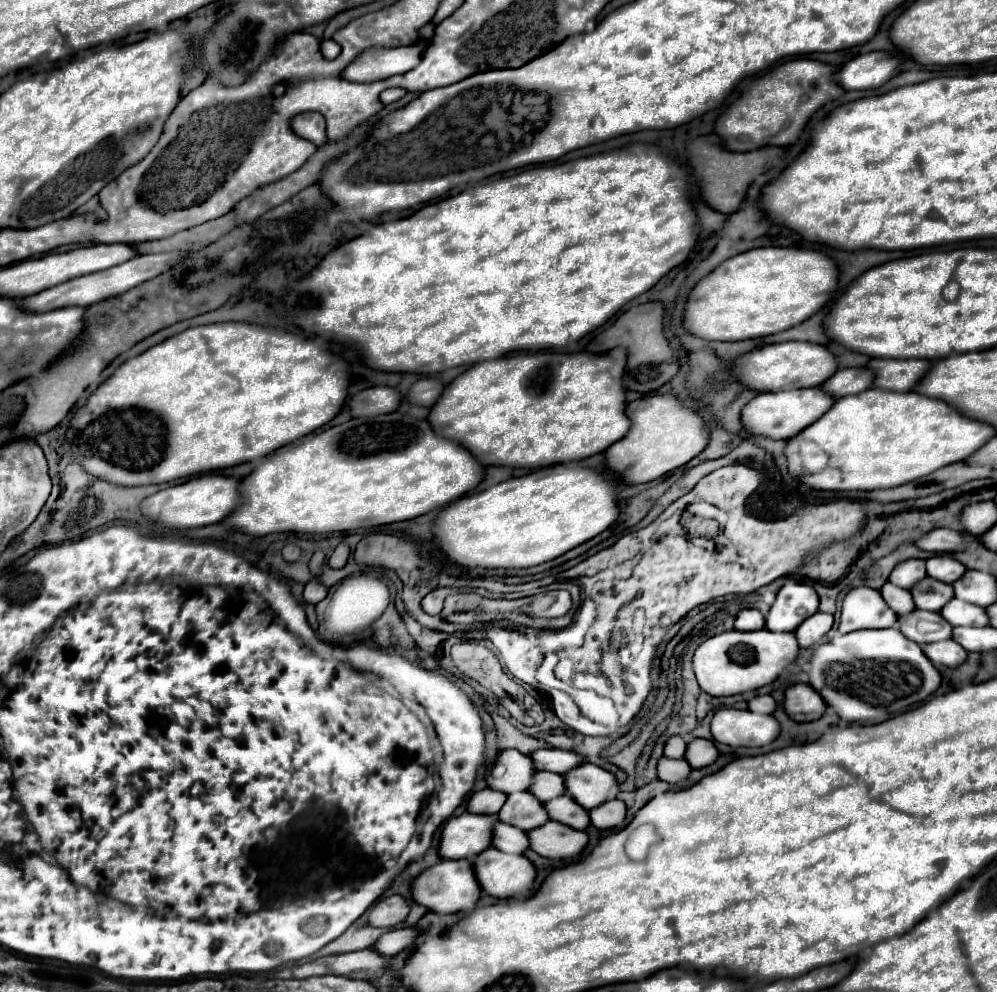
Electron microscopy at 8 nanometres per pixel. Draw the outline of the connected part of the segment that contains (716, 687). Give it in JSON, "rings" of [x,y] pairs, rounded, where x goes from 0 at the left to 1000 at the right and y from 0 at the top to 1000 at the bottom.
{"rings":[[[730,635],[704,647],[696,657],[696,677],[700,690],[712,702],[736,702],[750,696],[760,696],[780,683],[780,679],[800,661],[800,647],[794,637],[758,637]]]}

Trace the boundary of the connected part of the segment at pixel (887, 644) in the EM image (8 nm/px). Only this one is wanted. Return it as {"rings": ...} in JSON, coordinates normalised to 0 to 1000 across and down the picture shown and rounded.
{"rings":[[[901,633],[839,641],[816,653],[812,669],[810,690],[849,728],[887,728],[915,710],[927,708],[943,692],[943,677]]]}

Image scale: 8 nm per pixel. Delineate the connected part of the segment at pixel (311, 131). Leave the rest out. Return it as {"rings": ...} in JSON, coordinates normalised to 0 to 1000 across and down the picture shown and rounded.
{"rings":[[[303,113],[299,115],[297,119],[293,119],[293,131],[315,143],[317,147],[323,147],[329,143],[327,139],[327,123],[325,123],[325,117],[321,113]]]}

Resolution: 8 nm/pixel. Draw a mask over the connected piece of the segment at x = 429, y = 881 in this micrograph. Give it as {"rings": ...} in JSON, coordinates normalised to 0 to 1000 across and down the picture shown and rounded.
{"rings":[[[443,867],[441,871],[435,871],[427,875],[415,889],[413,889],[413,907],[417,911],[427,913],[429,917],[437,921],[455,921],[455,919],[471,919],[477,915],[477,909],[481,905],[481,893],[475,883],[475,875],[471,867]]]}

